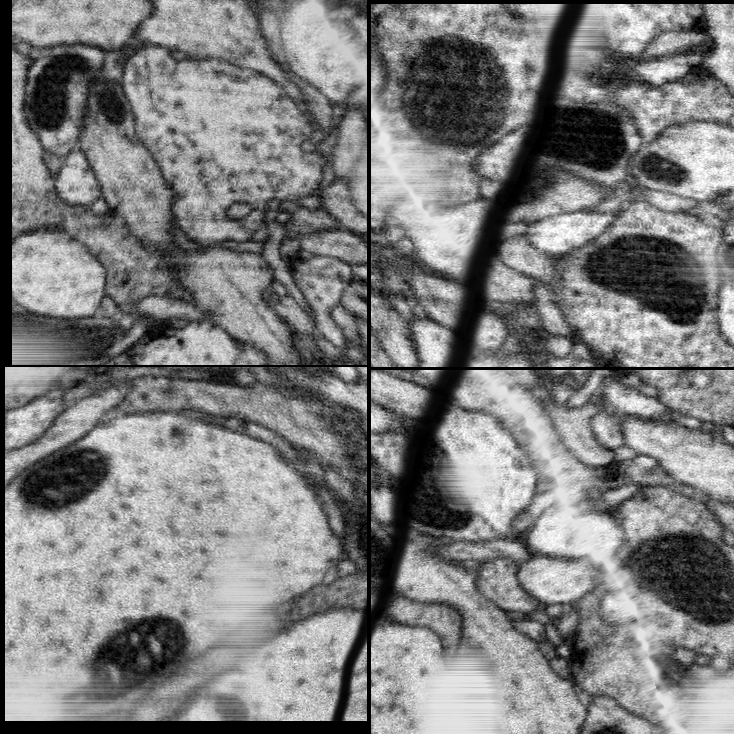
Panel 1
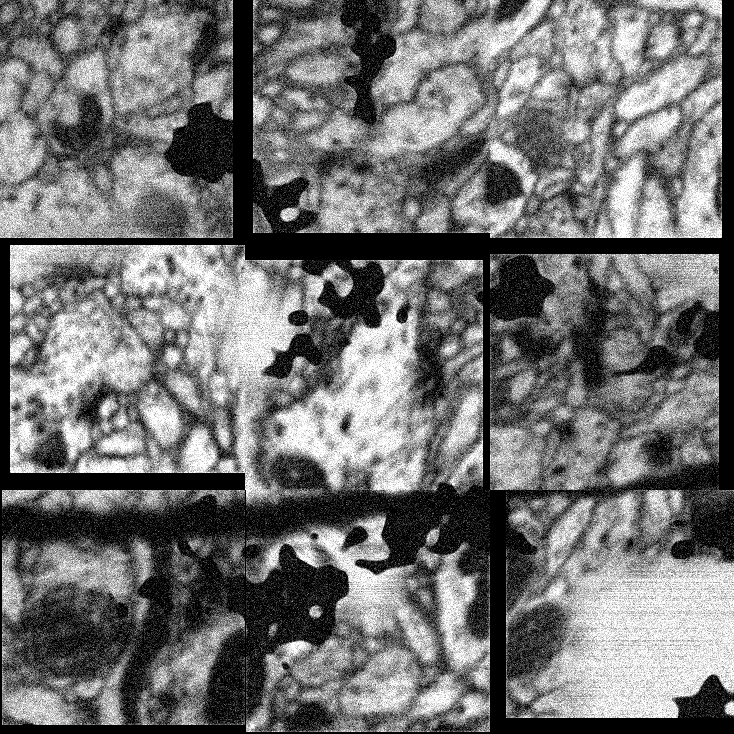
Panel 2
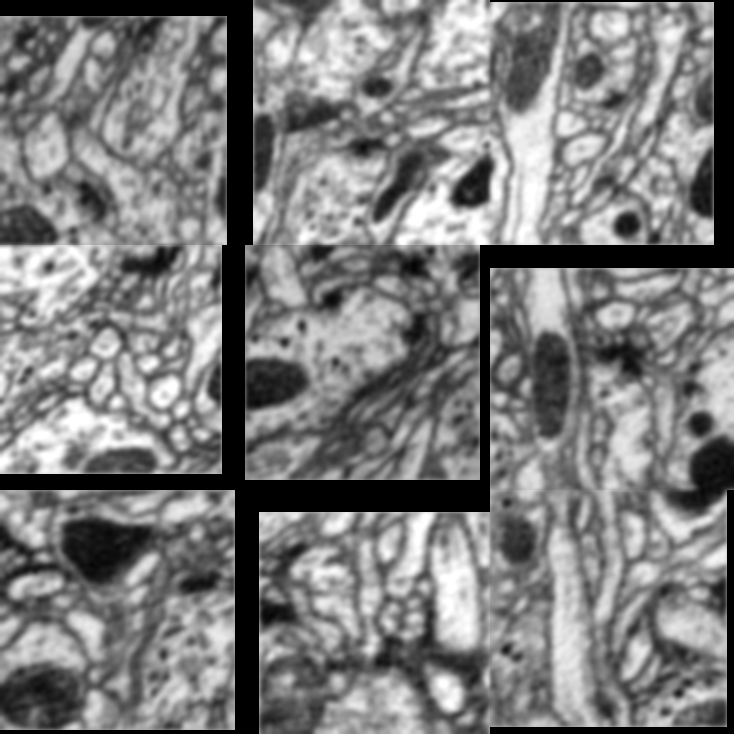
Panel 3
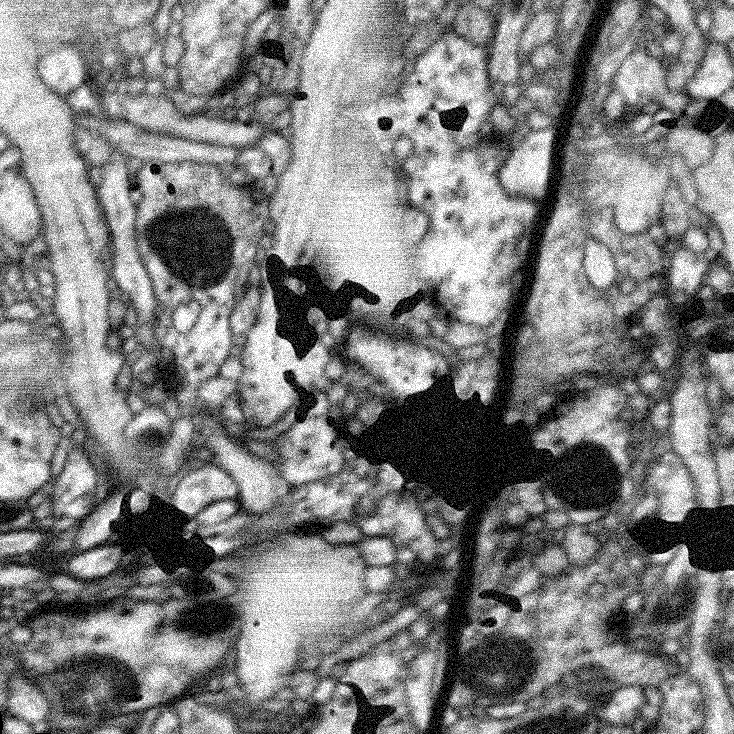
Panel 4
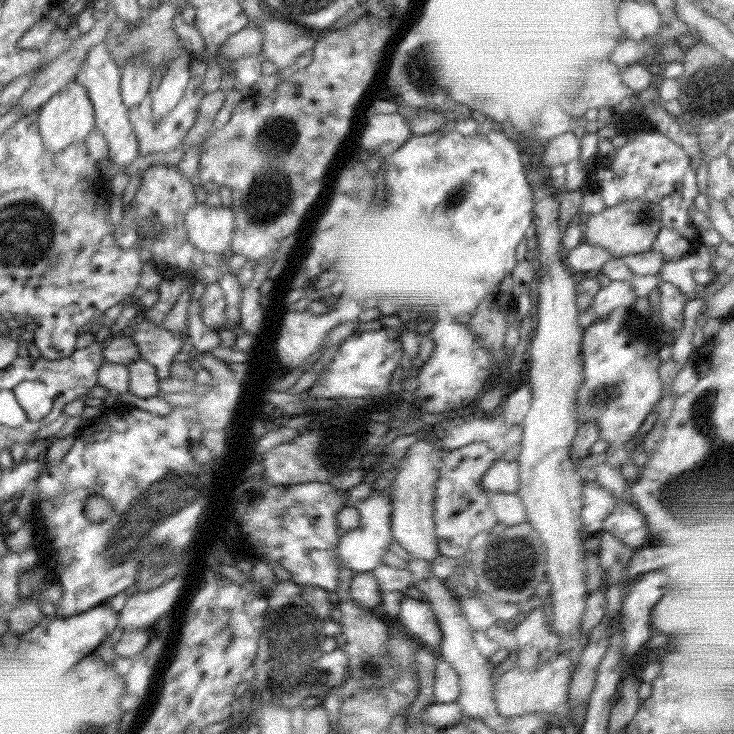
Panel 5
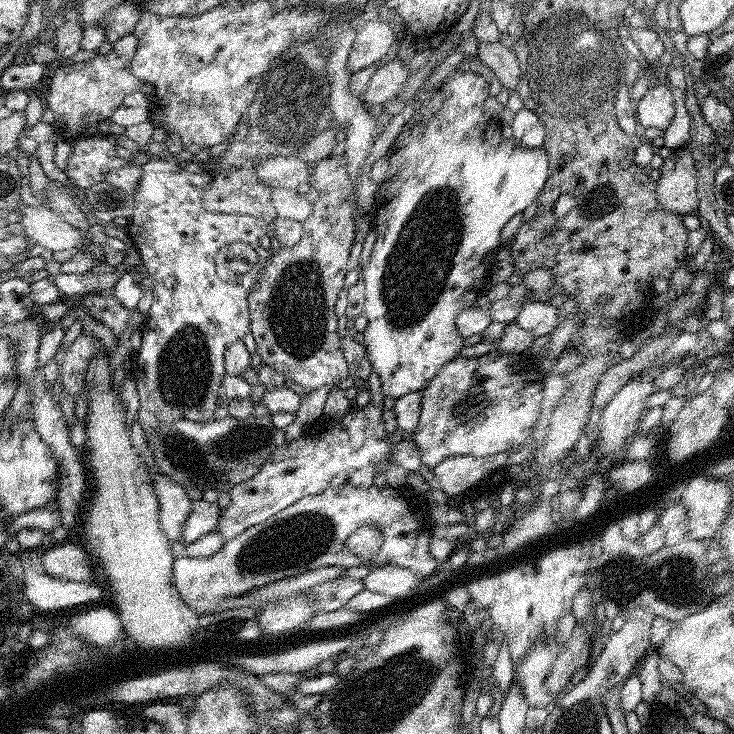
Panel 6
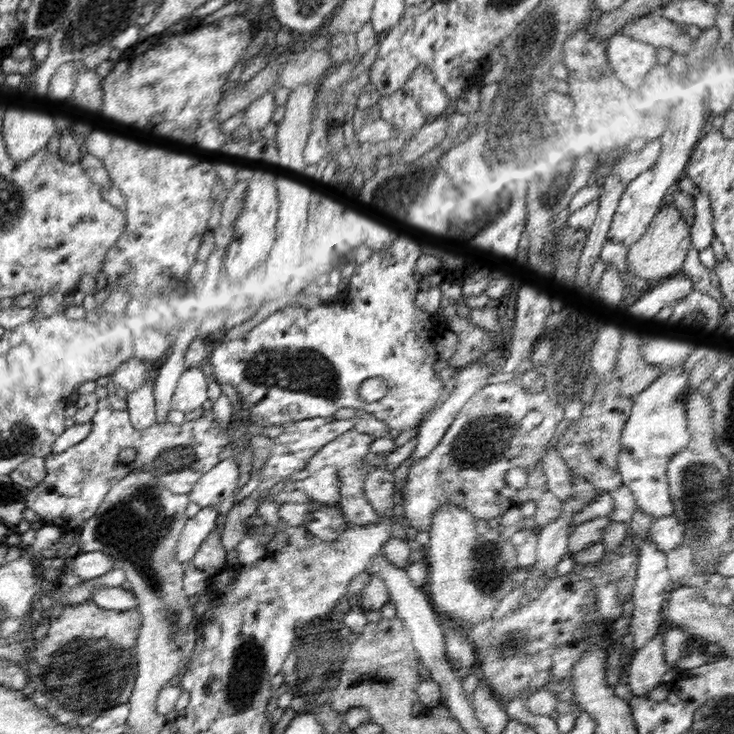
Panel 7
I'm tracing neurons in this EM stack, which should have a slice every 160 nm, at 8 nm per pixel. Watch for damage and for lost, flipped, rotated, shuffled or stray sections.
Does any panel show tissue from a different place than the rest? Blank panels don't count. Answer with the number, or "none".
1

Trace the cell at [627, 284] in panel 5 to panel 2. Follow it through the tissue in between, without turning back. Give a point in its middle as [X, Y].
[674, 294]

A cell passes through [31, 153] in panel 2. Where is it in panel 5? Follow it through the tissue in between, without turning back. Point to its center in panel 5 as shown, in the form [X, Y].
[70, 116]

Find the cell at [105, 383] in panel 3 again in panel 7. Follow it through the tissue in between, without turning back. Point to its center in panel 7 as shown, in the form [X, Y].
[141, 404]

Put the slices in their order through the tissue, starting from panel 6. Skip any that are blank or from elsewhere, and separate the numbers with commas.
6, 4, 2, 7, 3, 5

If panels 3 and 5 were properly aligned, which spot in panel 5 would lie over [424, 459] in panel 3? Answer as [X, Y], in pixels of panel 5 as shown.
[397, 495]

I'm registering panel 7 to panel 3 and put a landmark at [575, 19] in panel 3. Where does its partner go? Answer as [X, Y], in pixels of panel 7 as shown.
[578, 39]

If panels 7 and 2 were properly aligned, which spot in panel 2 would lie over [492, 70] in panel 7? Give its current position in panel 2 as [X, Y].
[500, 77]

